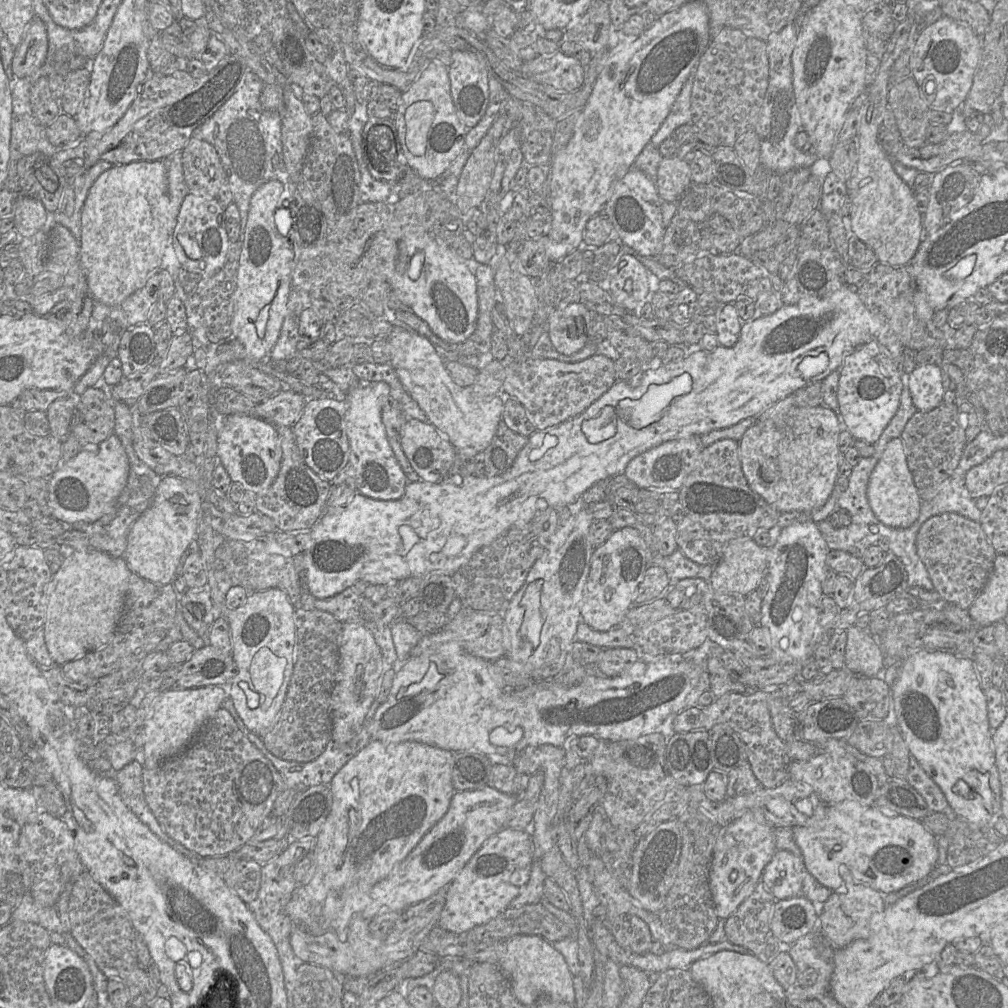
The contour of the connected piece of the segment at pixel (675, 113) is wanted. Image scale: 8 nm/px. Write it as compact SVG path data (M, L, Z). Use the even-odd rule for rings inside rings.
M694 73L684 83L680 93L674 101L670 112L658 131L651 138L651 144L658 147L678 127L688 124L692 120L691 115L691 92Z

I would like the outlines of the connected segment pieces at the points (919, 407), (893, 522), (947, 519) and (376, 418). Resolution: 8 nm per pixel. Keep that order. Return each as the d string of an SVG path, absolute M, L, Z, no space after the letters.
M936 364L916 366L907 378L909 393L917 411L929 412L943 402L942 369Z
M893 438L887 443L871 473L867 496L873 513L885 526L906 529L917 521L922 500L908 469L903 442L900 438Z
M952 512L925 521L918 532L916 548L935 591L949 604L964 610L984 589L997 556L979 522Z
M362 381L346 393L346 431L349 440L349 462L352 464L357 492L379 500L398 500L403 497L409 480L403 472L390 446L385 425L382 421L382 407L391 396L390 386L386 382Z

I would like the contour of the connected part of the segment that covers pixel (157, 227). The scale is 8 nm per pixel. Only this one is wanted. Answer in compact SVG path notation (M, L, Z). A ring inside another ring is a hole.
M135 161L128 164L114 165L103 172L94 182L81 210L80 264L83 268L89 290L93 298L108 306L119 306L126 298L142 288L149 277L161 269L164 251L171 240L169 230L170 197L165 161Z

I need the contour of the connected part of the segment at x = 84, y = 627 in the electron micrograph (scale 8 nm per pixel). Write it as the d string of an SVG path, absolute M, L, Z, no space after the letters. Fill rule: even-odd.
M75 550L53 575L43 631L47 649L59 666L111 642L125 609L129 577L130 570L122 557L112 557L98 550Z

